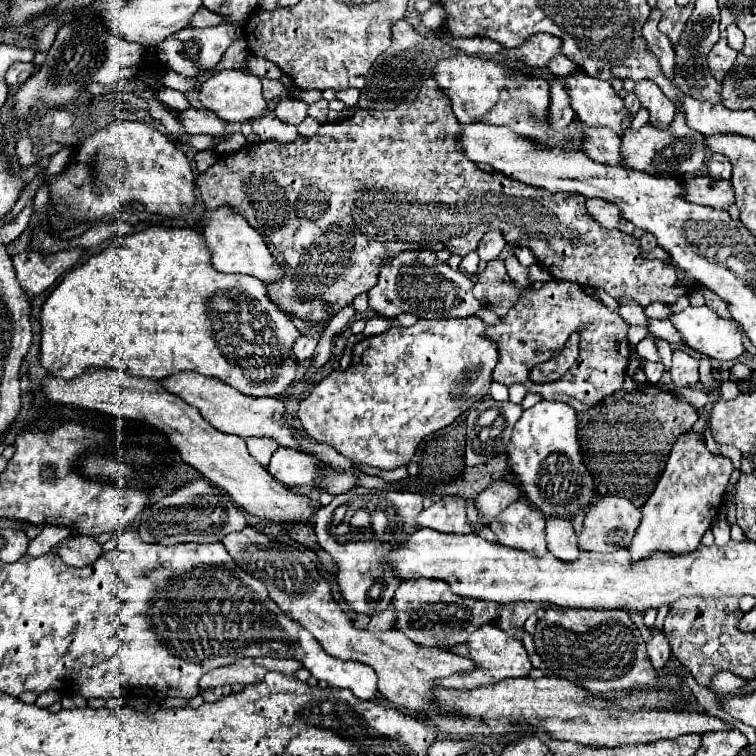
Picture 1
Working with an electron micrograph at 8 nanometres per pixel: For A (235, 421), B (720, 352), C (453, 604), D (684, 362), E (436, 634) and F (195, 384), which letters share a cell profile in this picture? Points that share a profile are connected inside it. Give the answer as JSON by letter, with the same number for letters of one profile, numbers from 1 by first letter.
{"A":1,"B":2,"C":3,"D":4,"E":3,"F":1}

